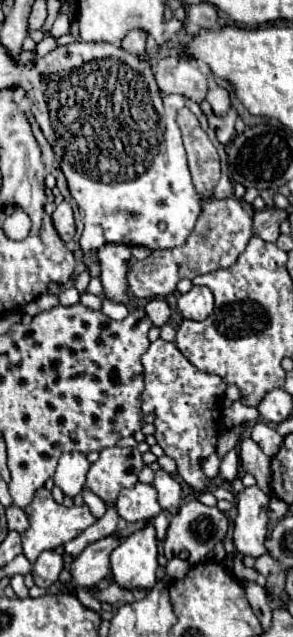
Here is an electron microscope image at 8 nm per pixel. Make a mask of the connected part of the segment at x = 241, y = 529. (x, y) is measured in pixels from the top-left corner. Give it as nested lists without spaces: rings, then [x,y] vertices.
[[[259,486],[245,488],[237,496],[239,516],[233,528],[233,544],[235,550],[239,550],[243,556],[259,558],[261,554],[267,552],[263,546],[267,538],[267,522],[269,522],[265,512],[267,504],[269,504],[269,496]]]

